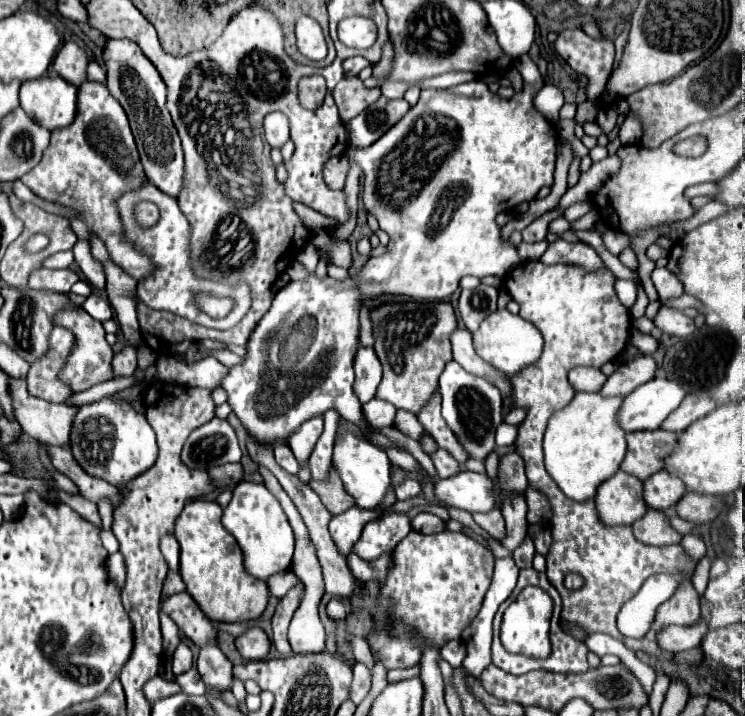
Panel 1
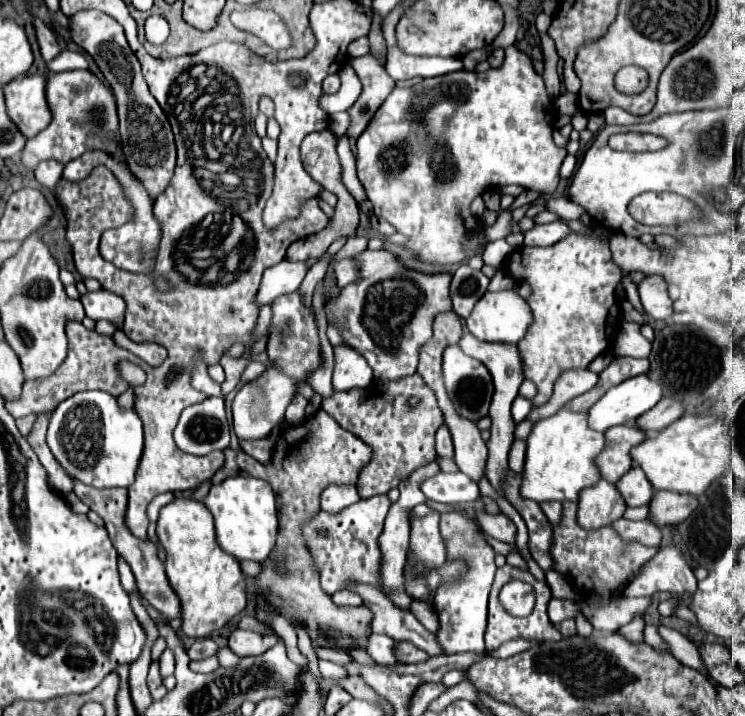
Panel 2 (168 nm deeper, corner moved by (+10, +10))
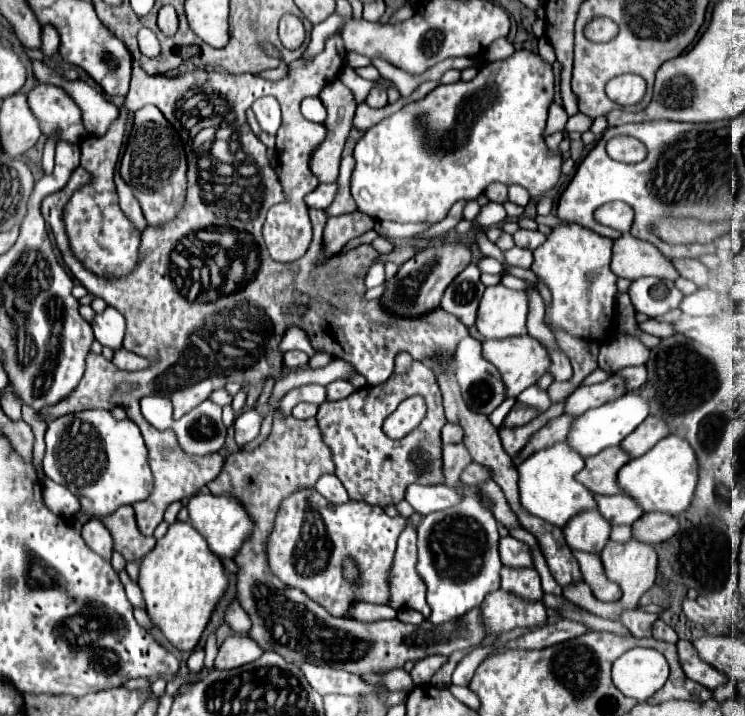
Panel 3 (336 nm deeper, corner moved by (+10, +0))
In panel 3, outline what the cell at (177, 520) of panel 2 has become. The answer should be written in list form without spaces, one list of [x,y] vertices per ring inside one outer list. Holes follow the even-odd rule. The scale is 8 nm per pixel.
[[[174,522],[142,558],[138,586],[152,624],[166,636],[166,640],[178,650],[194,650],[216,602],[228,586],[228,578],[220,558],[208,548],[204,536],[196,532],[190,522]]]

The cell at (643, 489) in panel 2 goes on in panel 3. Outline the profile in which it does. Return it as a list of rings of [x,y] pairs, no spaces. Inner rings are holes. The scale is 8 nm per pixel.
[[[616,494],[616,496],[596,496],[598,512],[610,520],[612,526],[620,524],[634,524],[642,516],[642,508],[626,494]]]

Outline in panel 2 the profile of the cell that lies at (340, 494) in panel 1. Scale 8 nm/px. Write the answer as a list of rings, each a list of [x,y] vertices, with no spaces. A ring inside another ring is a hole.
[[[318,410],[312,418],[306,418],[304,424],[292,426],[284,430],[274,446],[272,462],[270,466],[260,464],[252,456],[248,456],[242,450],[232,450],[226,448],[226,462],[224,466],[212,476],[212,484],[220,484],[228,476],[236,474],[246,474],[254,478],[262,478],[272,484],[274,492],[280,494],[282,500],[282,528],[278,530],[278,540],[276,548],[272,550],[270,558],[262,562],[264,570],[262,574],[256,576],[256,586],[258,592],[272,604],[278,606],[278,610],[284,616],[298,616],[308,632],[310,638],[318,644],[330,644],[330,648],[344,648],[344,646],[358,646],[366,648],[368,644],[368,630],[372,622],[372,612],[366,606],[350,608],[350,606],[336,606],[330,596],[320,586],[320,574],[318,568],[314,566],[312,554],[306,546],[306,540],[302,540],[302,526],[304,522],[310,522],[310,516],[314,516],[320,510],[320,494],[326,490],[326,486],[332,484],[356,484],[358,474],[362,468],[370,462],[372,450],[362,442],[358,436],[350,434],[344,430],[330,414],[324,410]],[[274,556],[282,556],[286,566],[288,566],[288,576],[278,578],[276,568],[274,568]]]

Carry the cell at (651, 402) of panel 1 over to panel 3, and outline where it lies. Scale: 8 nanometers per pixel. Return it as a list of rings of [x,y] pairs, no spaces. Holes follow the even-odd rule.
[[[630,392],[628,396],[622,396],[622,398],[614,400],[614,402],[608,402],[604,406],[600,406],[600,408],[592,408],[592,410],[576,416],[574,424],[570,426],[570,432],[566,436],[566,442],[582,458],[594,456],[594,454],[602,452],[608,446],[618,446],[630,432],[634,432],[644,422],[644,418],[648,414],[650,414],[648,402],[644,398],[640,398],[638,392]]]

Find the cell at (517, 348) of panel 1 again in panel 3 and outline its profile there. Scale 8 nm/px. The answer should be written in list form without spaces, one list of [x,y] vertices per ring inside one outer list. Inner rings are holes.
[[[504,284],[486,288],[476,328],[482,338],[510,338],[526,334],[526,314],[528,314],[528,294],[510,290]]]

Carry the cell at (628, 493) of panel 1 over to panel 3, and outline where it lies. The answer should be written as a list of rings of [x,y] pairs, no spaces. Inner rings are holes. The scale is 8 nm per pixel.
[[[588,510],[574,516],[574,520],[568,520],[564,528],[564,540],[568,548],[590,554],[600,554],[608,542],[608,536],[610,522],[604,520],[598,510]]]

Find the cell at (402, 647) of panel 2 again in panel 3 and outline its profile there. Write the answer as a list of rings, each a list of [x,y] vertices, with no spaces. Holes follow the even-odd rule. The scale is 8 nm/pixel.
[[[428,656],[428,658],[424,658],[424,660],[418,660],[418,662],[414,664],[412,672],[410,672],[414,684],[420,686],[420,684],[430,682],[432,676],[434,676],[446,662],[448,662],[446,656]]]

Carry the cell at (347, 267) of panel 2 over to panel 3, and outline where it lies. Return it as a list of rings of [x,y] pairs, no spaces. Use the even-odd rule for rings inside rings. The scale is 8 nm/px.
[[[378,262],[378,264],[374,264],[370,268],[370,272],[366,276],[366,286],[374,288],[374,286],[380,286],[384,280],[386,280],[386,276],[384,276],[384,262]]]

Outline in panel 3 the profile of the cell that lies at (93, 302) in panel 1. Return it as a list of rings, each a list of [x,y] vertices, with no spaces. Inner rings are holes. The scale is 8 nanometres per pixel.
[[[108,306],[102,314],[96,314],[92,322],[92,330],[94,330],[96,340],[102,346],[108,346],[112,352],[116,352],[116,348],[122,348],[126,320],[116,308]]]

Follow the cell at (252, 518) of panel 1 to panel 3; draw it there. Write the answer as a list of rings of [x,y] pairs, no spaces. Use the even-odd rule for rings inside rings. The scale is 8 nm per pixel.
[[[196,494],[190,498],[186,508],[190,512],[190,524],[206,538],[210,550],[220,558],[224,558],[224,556],[234,558],[234,554],[240,550],[240,546],[244,544],[244,540],[252,532],[252,520],[250,520],[246,508],[230,496]]]

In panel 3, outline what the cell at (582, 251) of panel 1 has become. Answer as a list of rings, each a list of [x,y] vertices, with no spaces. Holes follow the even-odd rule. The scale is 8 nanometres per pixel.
[[[518,230],[512,238],[518,248],[528,248],[528,250],[536,250],[546,240],[546,236],[538,230]]]

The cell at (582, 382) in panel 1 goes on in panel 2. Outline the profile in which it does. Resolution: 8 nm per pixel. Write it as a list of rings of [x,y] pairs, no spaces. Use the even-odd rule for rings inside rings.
[[[584,368],[584,370],[566,370],[562,372],[562,376],[558,376],[556,384],[554,384],[554,394],[548,400],[548,404],[532,410],[528,414],[528,420],[538,422],[550,414],[554,414],[558,408],[562,408],[564,404],[568,404],[572,398],[588,392],[590,388],[594,388],[594,384],[598,382],[598,374],[594,374],[592,370]]]

